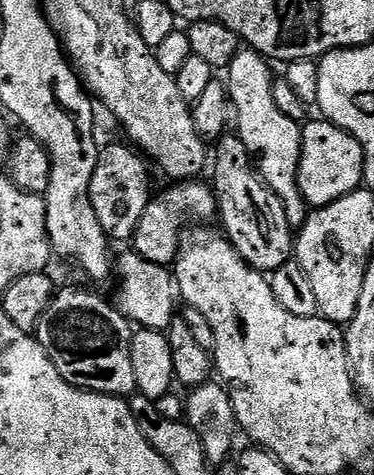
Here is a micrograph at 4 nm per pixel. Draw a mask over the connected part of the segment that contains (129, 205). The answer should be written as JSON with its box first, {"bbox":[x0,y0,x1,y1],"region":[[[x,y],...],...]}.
{"bbox":[90,146,150,241],"region":[[[131,146],[128,147],[101,150],[97,154],[94,177],[90,181],[90,201],[94,205],[94,213],[98,213],[98,221],[112,241],[131,240],[135,236],[138,221],[142,221],[142,213],[146,213],[150,202],[148,171],[144,168],[145,160]]]}

